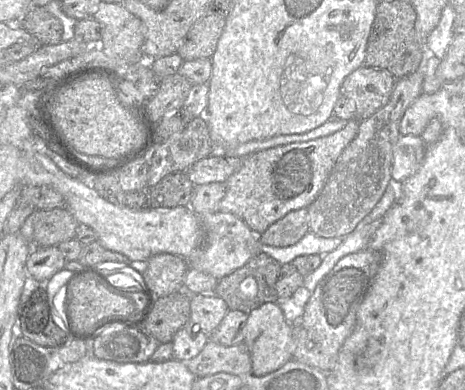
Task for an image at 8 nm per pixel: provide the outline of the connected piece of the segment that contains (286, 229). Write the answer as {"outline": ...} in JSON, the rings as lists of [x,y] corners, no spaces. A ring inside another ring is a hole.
{"outline":[[[308,208],[287,213],[260,235],[263,245],[286,247],[297,243],[310,230]]]}

